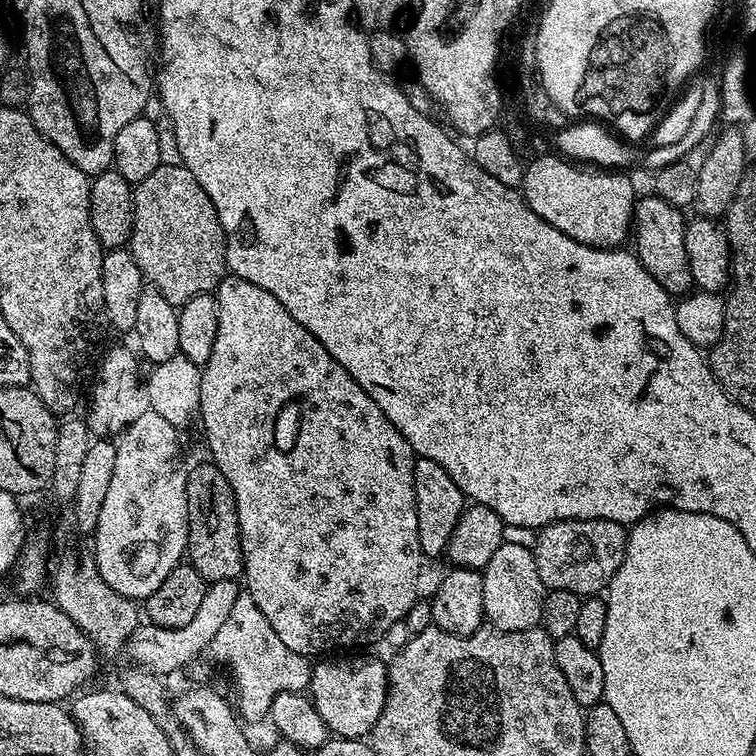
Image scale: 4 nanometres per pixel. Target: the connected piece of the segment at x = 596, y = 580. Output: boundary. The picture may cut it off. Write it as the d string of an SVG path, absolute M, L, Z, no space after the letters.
M556 520L553 524L539 529L536 533L534 551L538 578L542 578L545 589L570 590L575 596L581 598L595 597L603 593L608 583L614 578L618 566L622 566L626 546L628 545L628 532L625 525L609 520Z

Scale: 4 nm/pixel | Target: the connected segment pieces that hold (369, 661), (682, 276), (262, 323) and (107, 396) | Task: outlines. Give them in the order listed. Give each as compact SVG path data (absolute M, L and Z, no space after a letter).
M330 658L327 659L330 660L328 662L313 665L312 678L308 687L310 699L333 735L343 739L365 737L371 733L373 726L381 716L382 706L385 705L388 688L387 667L384 662L381 663L372 658L332 659L336 658Z
M641 195L632 212L631 235L636 236L634 251L646 270L673 298L680 298L693 287L690 258L686 254L686 216L661 196Z
M228 274L225 275L224 281L218 285L214 295L218 306L218 332L214 334L214 350L207 362L202 365L198 411L198 420L204 423L204 436L208 439L210 458L220 458L220 454L230 456L230 452L238 450L238 446L240 446L238 442L246 440L244 430L254 430L252 424L258 424L258 428L260 426L275 426L276 416L282 408L296 401L300 405L302 435L299 437L299 444L302 446L302 454L304 454L304 448L308 448L308 440L320 442L318 444L318 448L320 448L318 476L314 478L314 498L310 498L310 506L302 504L298 508L272 514L272 510L270 512L262 510L262 508L254 510L254 506L236 504L242 554L244 555L242 580L246 585L246 595L254 598L254 606L258 606L258 610L262 610L262 614L266 614L266 622L270 622L270 626L274 626L274 634L278 634L278 638L282 638L283 644L290 646L290 650L303 656L316 658L315 656L319 652L335 653L332 652L335 648L352 648L355 644L372 644L375 640L382 639L395 624L399 625L408 615L410 606L414 606L418 599L416 579L420 576L420 560L422 561L420 543L418 542L418 510L414 494L414 466L418 457L412 451L410 442L406 442L404 435L396 429L394 422L390 422L390 418L386 418L386 414L382 414L378 402L374 402L374 398L370 398L370 394L366 394L366 390L362 390L362 386L358 386L358 382L354 382L352 375L329 354L326 346L322 346L322 342L318 342L318 338L314 338L314 334L310 334L310 330L306 330L306 326L299 324L290 314L290 310L286 310L286 306L282 306L282 302L278 302L278 298L274 298L274 294L270 294L270 290L262 290L262 286L258 286L254 282L246 282L246 278Z
M112 346L98 362L90 392L90 406L86 413L88 428L93 437L110 438L119 435L150 410L142 374L140 378L139 357L131 347L129 348Z

